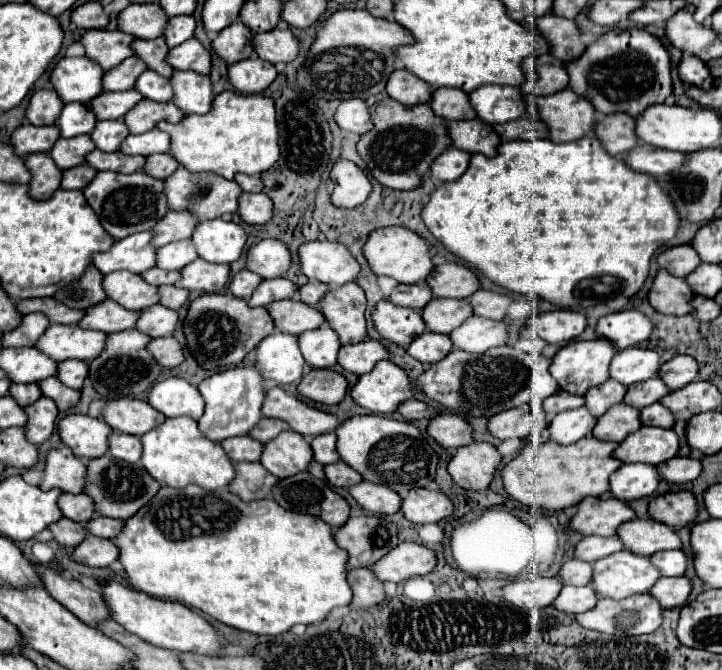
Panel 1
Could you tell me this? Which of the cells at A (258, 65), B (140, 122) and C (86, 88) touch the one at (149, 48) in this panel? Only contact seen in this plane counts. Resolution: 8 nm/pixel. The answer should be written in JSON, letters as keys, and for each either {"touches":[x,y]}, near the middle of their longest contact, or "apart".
{"A":"apart","B":"apart","C":"apart"}

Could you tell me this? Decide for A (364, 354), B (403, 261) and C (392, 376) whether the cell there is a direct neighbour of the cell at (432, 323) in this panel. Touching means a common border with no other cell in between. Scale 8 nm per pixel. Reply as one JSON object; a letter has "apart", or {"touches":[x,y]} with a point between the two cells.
{"A":"apart","B":"apart","C":"apart"}

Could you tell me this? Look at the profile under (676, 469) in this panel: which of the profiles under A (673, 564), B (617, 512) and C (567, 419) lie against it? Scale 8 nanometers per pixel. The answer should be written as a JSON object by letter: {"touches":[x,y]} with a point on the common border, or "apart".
{"A":"apart","B":"apart","C":"apart"}

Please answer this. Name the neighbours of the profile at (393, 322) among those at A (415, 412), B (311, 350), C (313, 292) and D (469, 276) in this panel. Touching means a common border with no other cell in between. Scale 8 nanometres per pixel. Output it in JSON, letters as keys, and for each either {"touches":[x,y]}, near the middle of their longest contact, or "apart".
{"A":"apart","B":"apart","C":"apart","D":"apart"}

